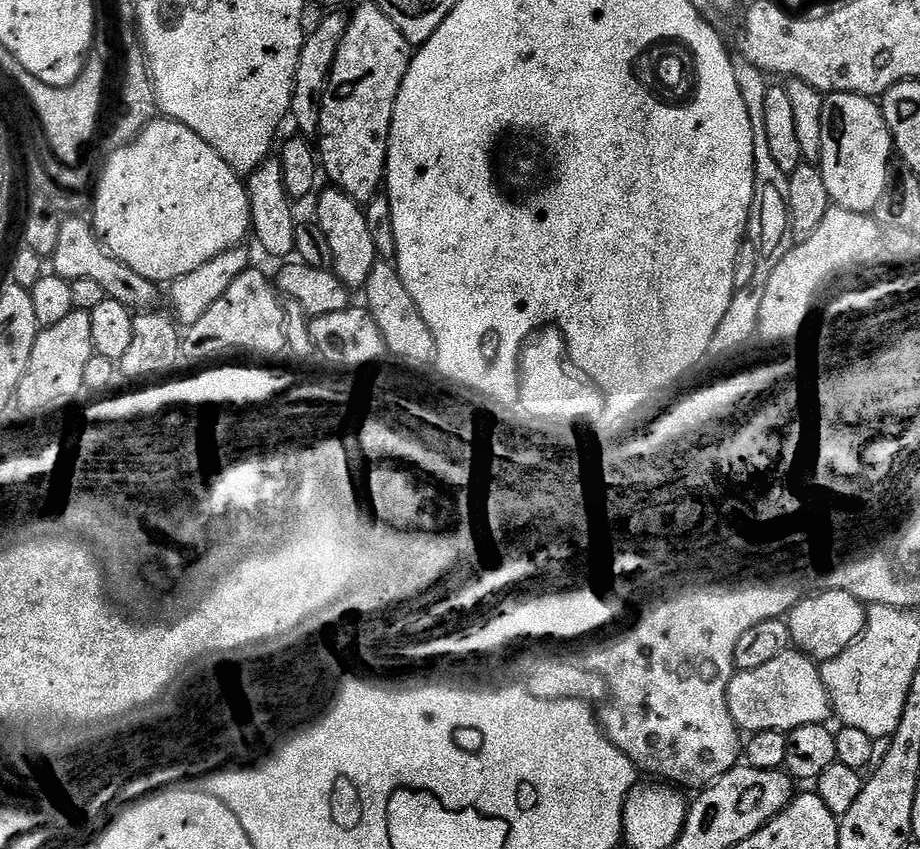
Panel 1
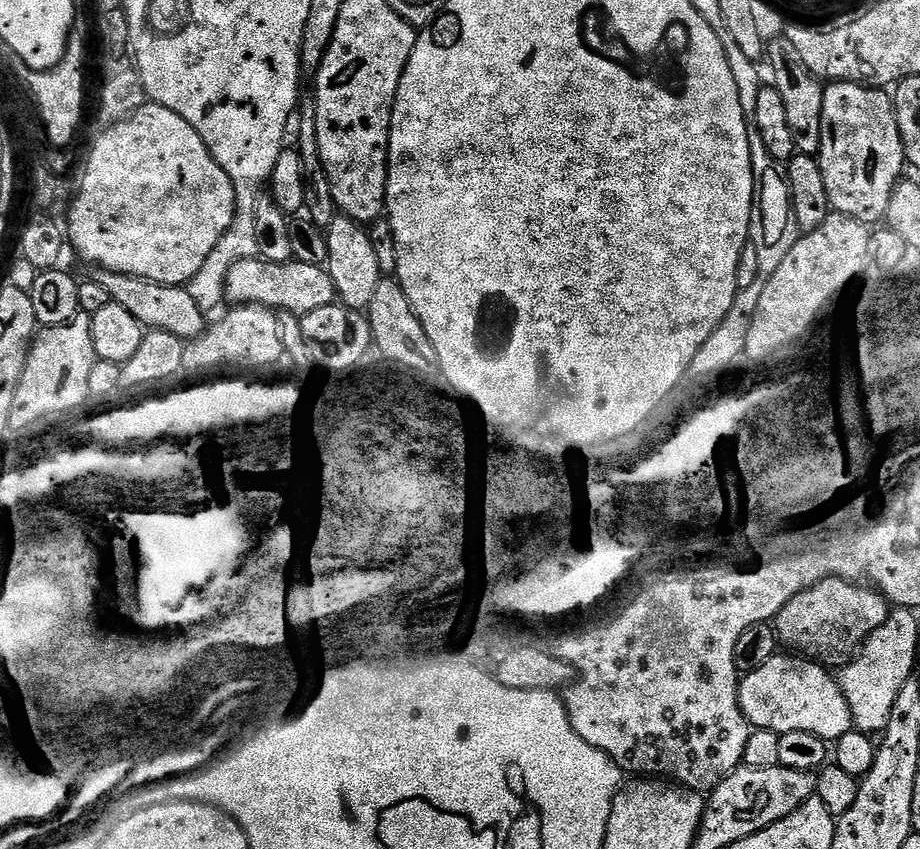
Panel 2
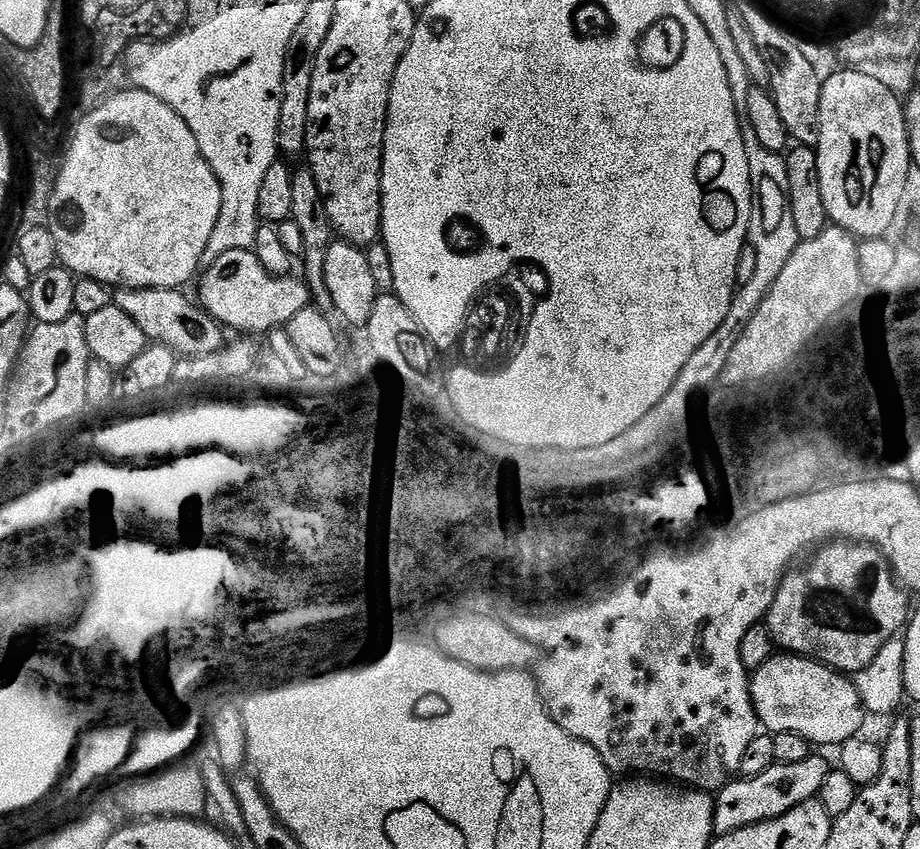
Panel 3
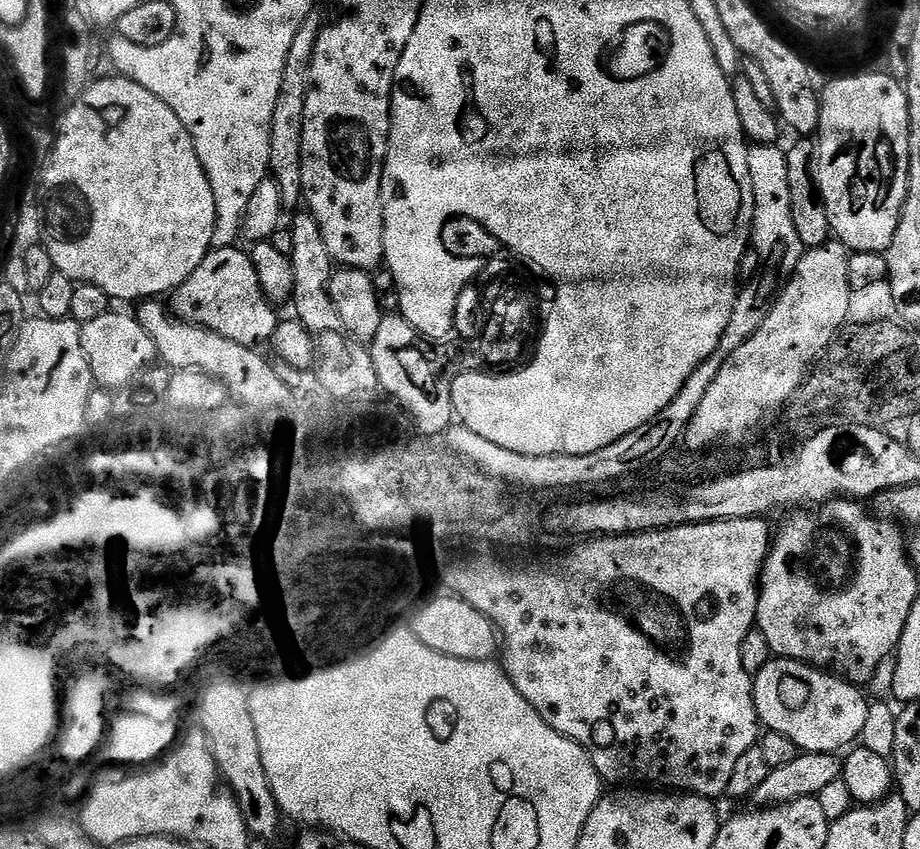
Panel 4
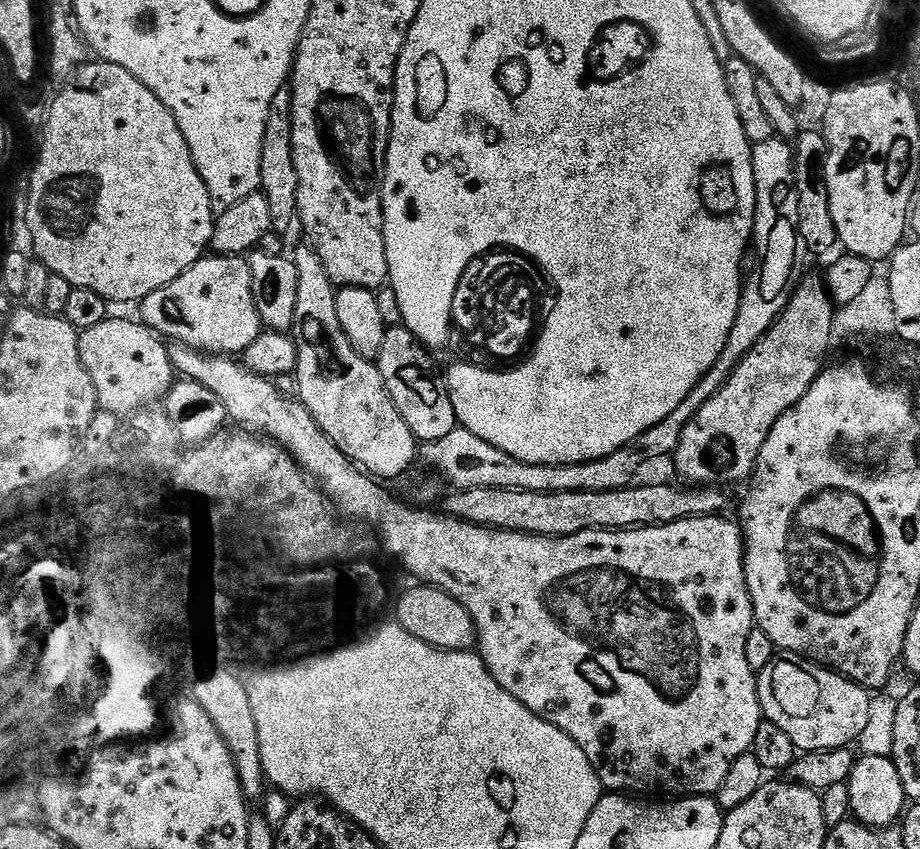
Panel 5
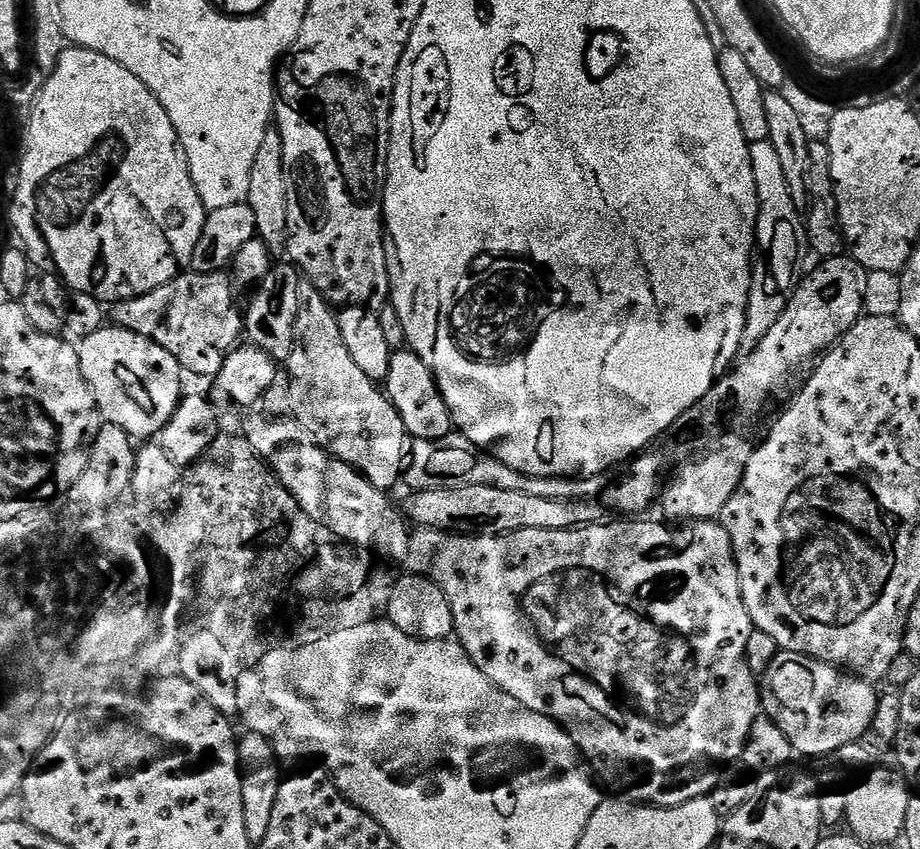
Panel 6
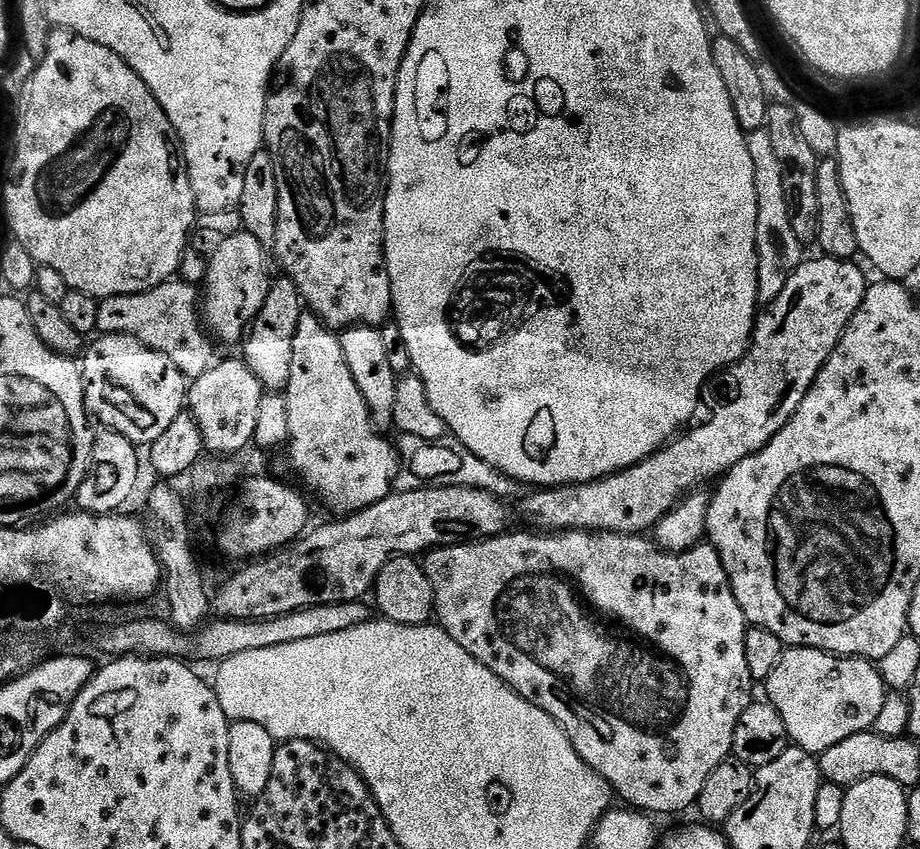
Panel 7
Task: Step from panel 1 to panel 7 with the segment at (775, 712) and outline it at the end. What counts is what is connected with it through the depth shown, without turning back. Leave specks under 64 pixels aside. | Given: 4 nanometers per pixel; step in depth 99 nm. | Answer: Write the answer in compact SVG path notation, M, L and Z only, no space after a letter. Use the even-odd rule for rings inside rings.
M788 648L778 666L774 666L774 674L770 674L766 688L767 703L773 704L778 714L782 714L789 741L795 747L813 754L830 750L830 746L854 734L869 731L881 713L886 695L884 680L880 676L879 667L873 661L862 660L859 656L831 656L817 648Z

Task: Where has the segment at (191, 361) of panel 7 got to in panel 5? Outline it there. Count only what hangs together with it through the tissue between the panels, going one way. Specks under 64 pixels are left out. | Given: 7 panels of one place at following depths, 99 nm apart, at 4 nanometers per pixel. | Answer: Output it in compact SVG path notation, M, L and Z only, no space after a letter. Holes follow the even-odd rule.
M205 255L194 262L190 270L174 278L174 282L162 286L162 290L154 290L154 294L139 301L138 308L139 319L157 336L168 342L184 344L201 354L219 354L229 358L243 354L262 331L258 306L254 302L254 282L250 278L250 266L244 256Z

